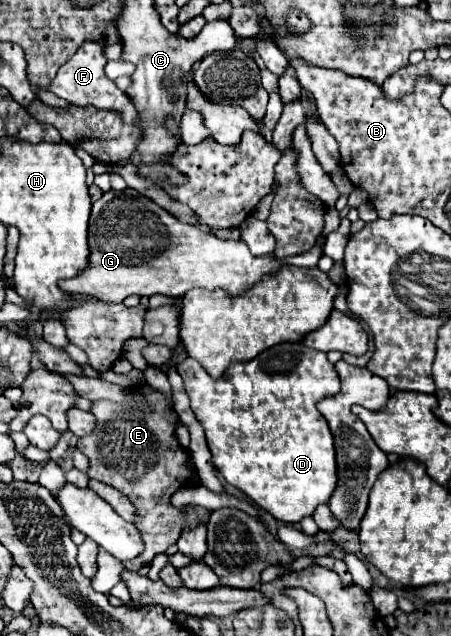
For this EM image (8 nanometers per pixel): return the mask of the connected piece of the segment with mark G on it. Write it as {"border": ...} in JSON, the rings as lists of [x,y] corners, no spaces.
{"border":[[[106,192],[100,200],[92,204],[90,214],[90,228],[88,228],[88,246],[90,246],[90,266],[82,270],[82,274],[58,282],[60,290],[72,296],[92,296],[102,302],[120,304],[126,296],[170,296],[178,298],[192,288],[224,288],[230,294],[238,294],[254,286],[264,274],[274,274],[280,264],[274,256],[252,256],[248,246],[240,240],[220,240],[214,234],[198,226],[190,226],[174,218],[170,212],[154,204],[146,196],[120,196],[118,192]]]}

